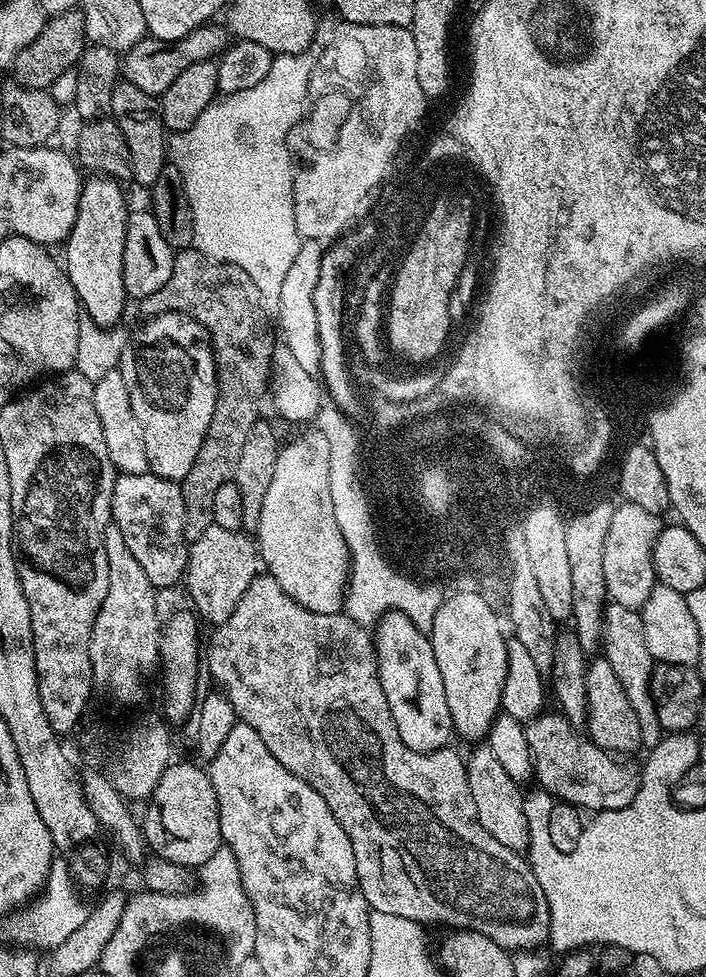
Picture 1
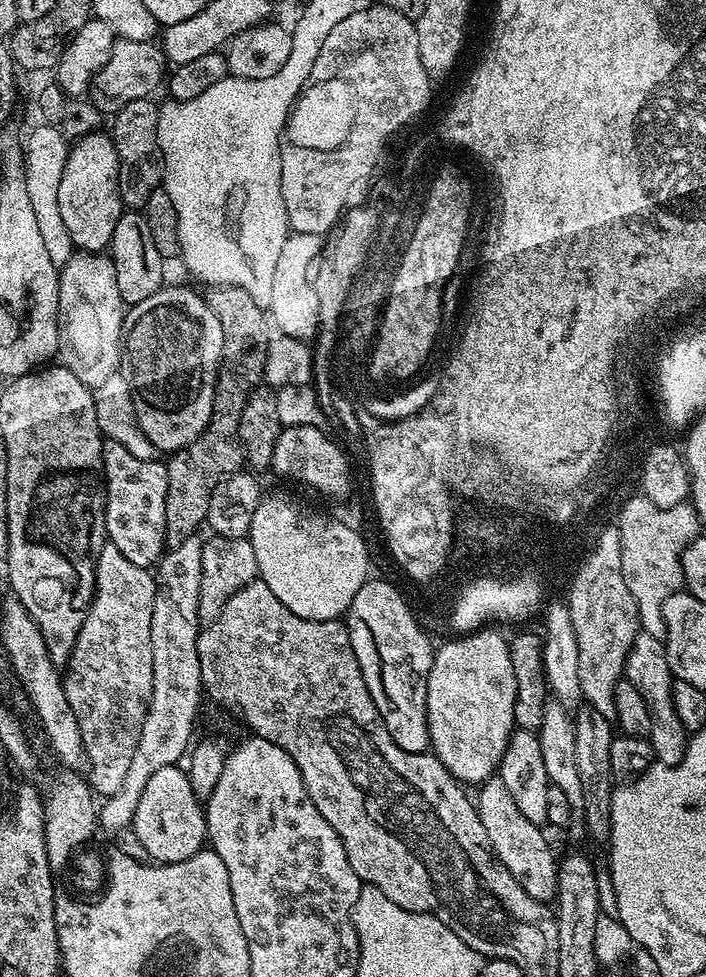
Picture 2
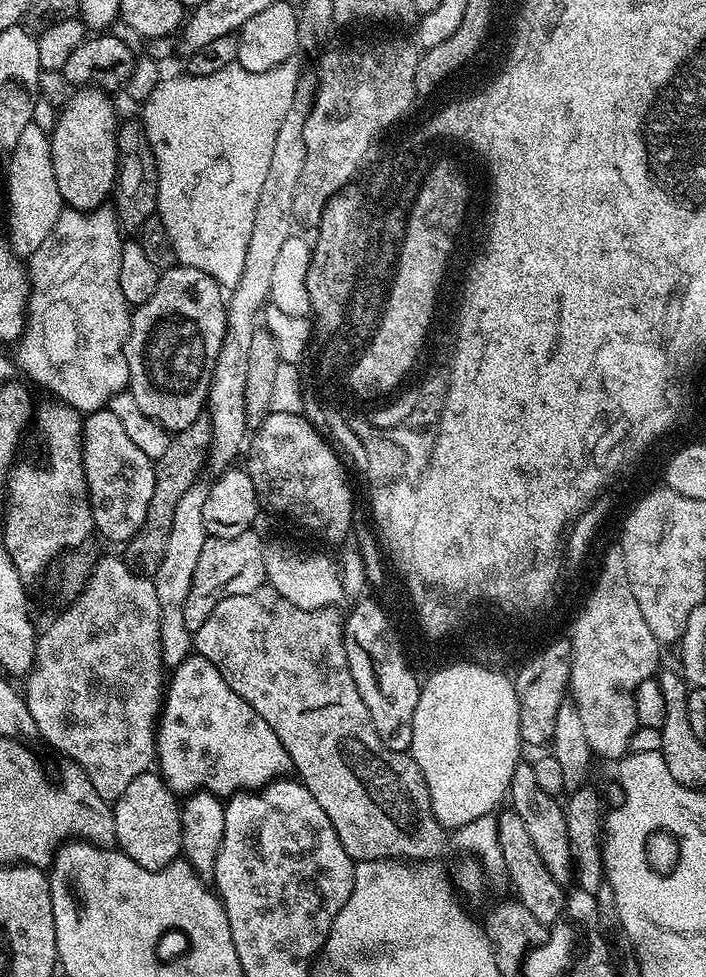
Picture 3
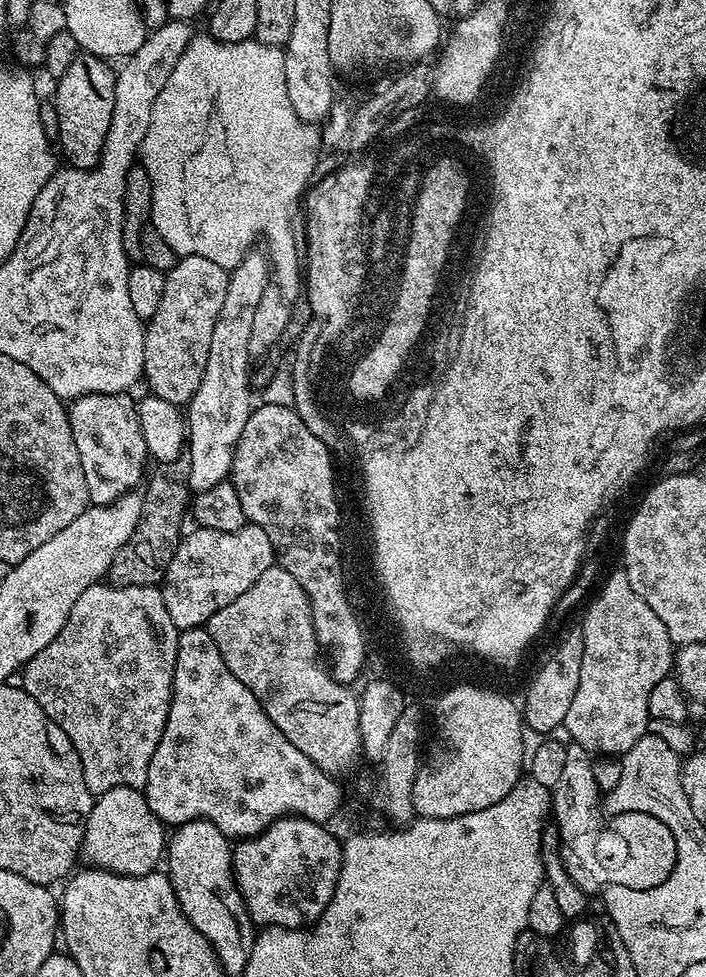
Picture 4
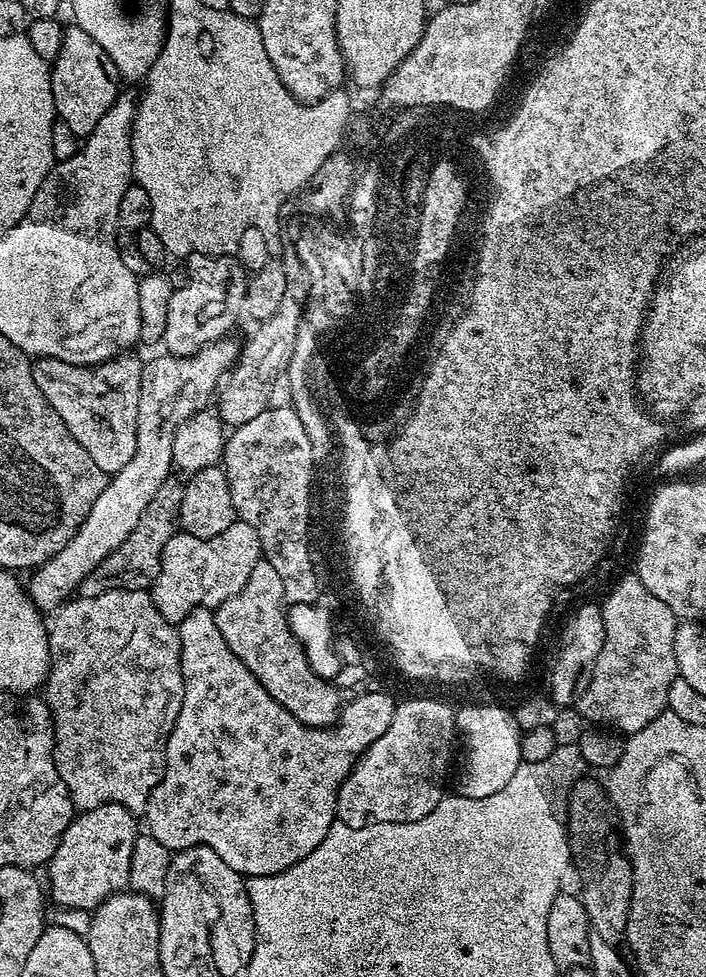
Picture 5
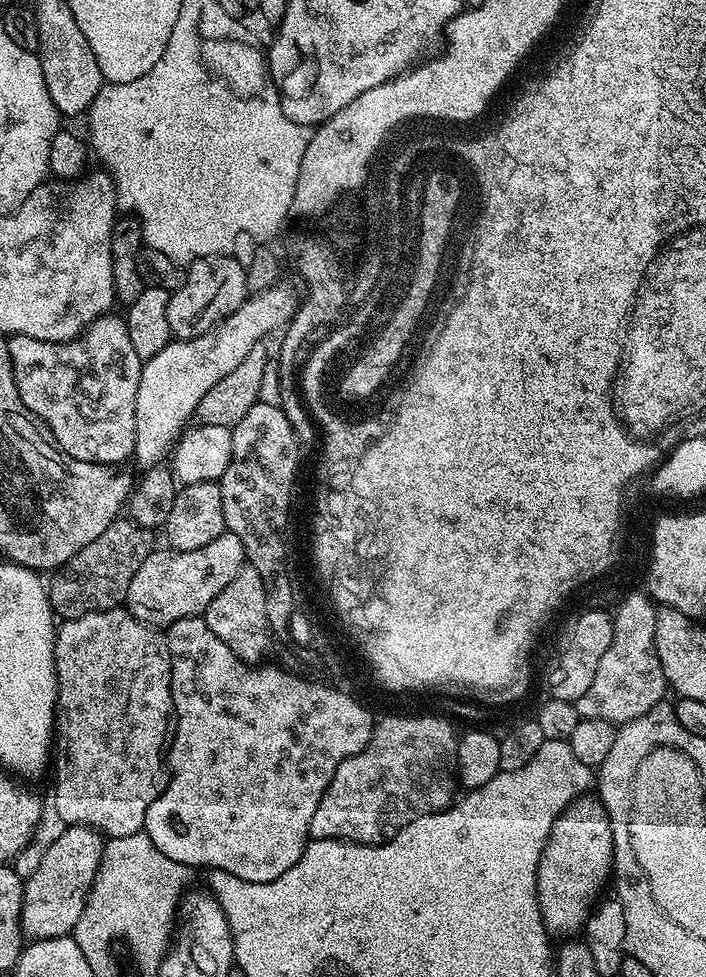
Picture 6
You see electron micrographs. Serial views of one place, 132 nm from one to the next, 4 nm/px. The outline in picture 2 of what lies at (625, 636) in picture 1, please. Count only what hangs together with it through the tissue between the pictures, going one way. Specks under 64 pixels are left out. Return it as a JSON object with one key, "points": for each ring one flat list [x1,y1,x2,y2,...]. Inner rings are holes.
{"points":[[641,631,636,635,636,641,628,655,626,678,646,698,648,709,652,715,652,725,646,739,652,743,652,755,661,764,680,764,684,751,688,748,690,734,682,726,682,718,678,718,678,710,674,710,672,690,674,677,670,670,668,655,664,649,663,640,654,638,649,632]]}

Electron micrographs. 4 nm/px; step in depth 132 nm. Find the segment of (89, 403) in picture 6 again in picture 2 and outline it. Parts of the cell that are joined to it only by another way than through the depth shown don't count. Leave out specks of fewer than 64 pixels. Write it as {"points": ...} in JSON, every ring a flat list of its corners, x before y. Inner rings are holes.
{"points":[[105,439,104,463,104,531,107,543,118,546,134,566,151,569,166,551,166,490,168,466,159,459,134,458,122,442]]}

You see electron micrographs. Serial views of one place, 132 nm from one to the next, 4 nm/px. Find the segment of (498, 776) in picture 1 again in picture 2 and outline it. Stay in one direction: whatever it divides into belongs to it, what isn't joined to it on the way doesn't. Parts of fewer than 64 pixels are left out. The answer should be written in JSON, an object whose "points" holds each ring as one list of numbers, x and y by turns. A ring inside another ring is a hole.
{"points":[[500,778,484,781,478,792,480,792,480,797,477,795,474,800,476,813,480,816,482,830,486,830,486,838,492,845,492,851,510,870,510,874,514,874,514,878,518,878,522,890,526,890,526,894,530,894,530,898,551,905,556,899,560,865,558,856,552,853,547,838,542,834,544,833,542,828,534,825,518,810,513,795,506,790,506,786]]}

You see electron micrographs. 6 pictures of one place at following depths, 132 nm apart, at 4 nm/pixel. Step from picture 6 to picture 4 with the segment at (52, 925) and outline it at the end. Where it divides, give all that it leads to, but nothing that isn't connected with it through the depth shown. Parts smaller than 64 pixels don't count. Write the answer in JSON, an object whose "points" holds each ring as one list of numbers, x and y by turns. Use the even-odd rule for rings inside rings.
{"points":[[118,786,95,797,80,843,85,865,119,876,145,876,161,867,165,851,166,826,152,813,141,789]]}

